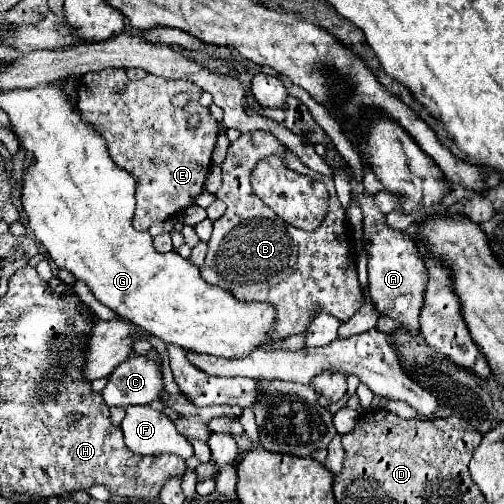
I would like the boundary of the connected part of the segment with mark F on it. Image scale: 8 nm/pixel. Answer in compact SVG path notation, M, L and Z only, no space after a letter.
M129 406L121 428L127 448L135 454L177 454L181 458L193 456L193 446L177 432L173 420L151 406Z

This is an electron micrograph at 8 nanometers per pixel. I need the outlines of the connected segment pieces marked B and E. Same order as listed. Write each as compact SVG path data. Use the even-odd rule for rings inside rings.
M271 132L241 134L237 142L231 142L221 170L223 184L215 196L225 202L227 210L219 220L213 222L211 240L215 240L215 244L209 242L209 252L205 264L201 266L201 276L209 284L229 290L237 300L275 304L277 322L273 336L281 340L307 330L315 304L321 304L319 312L329 312L341 322L349 320L361 308L363 296L359 290L357 270L351 264L351 234L345 220L345 210L337 200L333 176L325 178L323 174L307 168ZM271 152L285 152L287 168L327 184L331 204L323 224L317 230L305 232L287 224L277 214L273 214L273 210L253 192L249 182L251 170Z
M101 70L85 74L77 94L77 106L81 108L83 118L103 134L113 162L131 172L137 180L137 210L133 216L135 230L149 230L155 222L163 222L193 204L195 196L203 192L211 152L219 134L209 108L199 104L203 90L197 84L189 80L165 80L153 74L131 82L125 70ZM119 82L127 84L123 94L113 90ZM175 92L189 92L191 102L185 108L175 108L171 104ZM189 114L201 116L199 128L189 128Z

